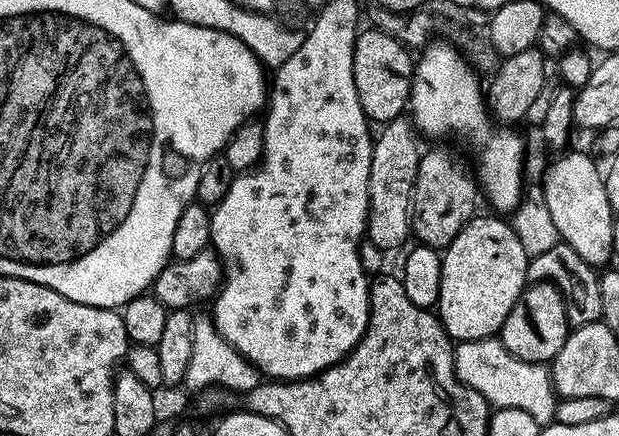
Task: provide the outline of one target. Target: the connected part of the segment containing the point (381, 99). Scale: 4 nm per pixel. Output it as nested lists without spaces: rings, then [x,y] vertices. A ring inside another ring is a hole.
[[[376,26],[358,31],[355,42],[355,90],[359,94],[359,106],[363,106],[365,118],[384,126],[402,115],[409,107],[409,95],[413,89],[414,57],[410,49],[397,37],[387,34]]]

